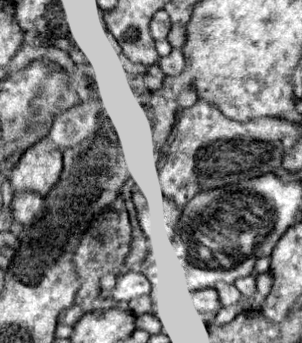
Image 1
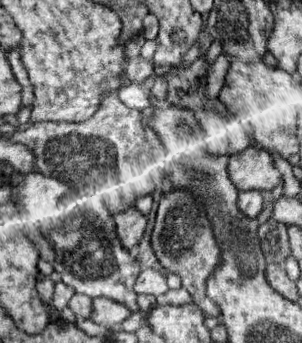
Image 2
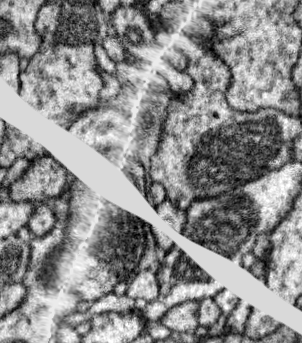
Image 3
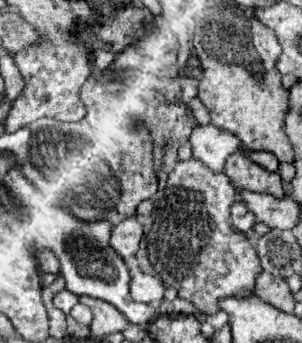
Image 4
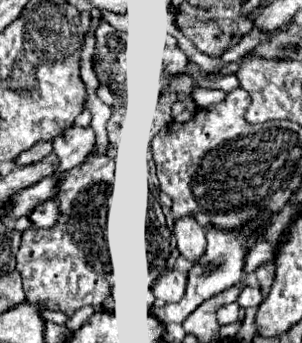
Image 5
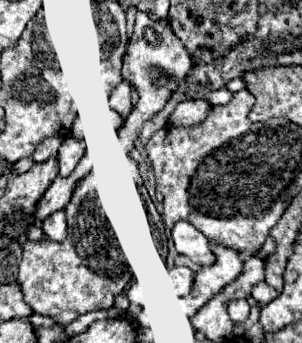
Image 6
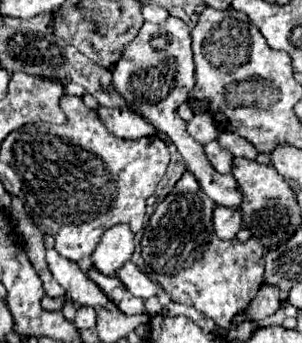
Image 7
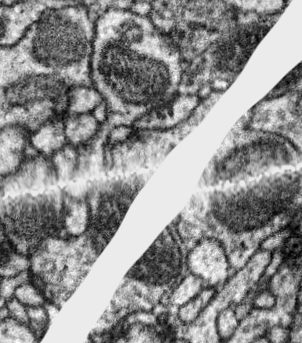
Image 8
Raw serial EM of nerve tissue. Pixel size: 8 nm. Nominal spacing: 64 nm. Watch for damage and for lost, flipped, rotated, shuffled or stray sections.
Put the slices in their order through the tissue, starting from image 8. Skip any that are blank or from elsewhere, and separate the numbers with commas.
8, 7, 6, 5, 4, 3, 2, 1

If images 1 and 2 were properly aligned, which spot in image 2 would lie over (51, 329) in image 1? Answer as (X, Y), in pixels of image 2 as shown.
(227, 321)

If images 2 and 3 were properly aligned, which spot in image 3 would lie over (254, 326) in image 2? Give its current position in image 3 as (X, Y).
(33, 342)

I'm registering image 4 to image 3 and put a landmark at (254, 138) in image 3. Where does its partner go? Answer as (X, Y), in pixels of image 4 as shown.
(60, 149)

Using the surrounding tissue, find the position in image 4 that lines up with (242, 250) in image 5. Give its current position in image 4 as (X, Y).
(67, 254)

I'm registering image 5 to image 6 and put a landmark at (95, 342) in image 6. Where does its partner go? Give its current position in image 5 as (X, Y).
(93, 337)

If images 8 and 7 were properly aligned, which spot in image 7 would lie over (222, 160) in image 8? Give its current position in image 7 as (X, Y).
(87, 151)

